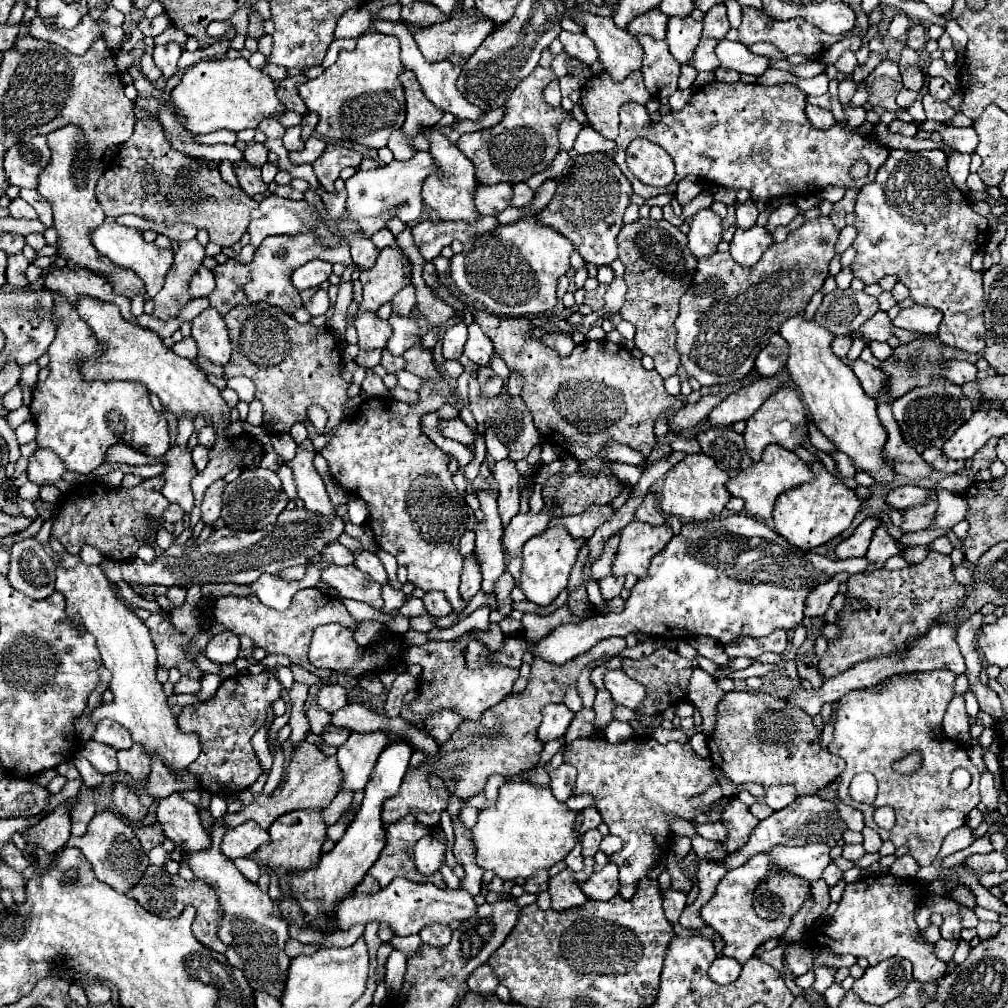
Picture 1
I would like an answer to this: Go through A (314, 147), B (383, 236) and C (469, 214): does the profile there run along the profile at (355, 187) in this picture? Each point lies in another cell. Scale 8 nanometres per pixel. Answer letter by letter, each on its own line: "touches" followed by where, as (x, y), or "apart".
A: apart
B: touches (377, 231)
C: touches (427, 177)

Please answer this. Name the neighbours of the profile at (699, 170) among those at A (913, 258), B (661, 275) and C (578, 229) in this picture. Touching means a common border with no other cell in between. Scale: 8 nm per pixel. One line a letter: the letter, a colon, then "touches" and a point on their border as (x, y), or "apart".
A: touches (877, 170)
B: apart
C: touches (623, 174)

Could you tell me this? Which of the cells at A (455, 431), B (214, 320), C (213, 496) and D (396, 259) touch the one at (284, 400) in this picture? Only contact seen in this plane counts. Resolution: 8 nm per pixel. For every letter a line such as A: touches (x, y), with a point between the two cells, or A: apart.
A: apart
B: touches (229, 340)
C: apart
D: apart

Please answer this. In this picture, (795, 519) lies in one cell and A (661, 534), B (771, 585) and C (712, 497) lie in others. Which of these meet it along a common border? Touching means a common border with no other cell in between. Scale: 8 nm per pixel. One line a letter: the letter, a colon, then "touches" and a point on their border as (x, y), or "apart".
A: apart
B: touches (788, 541)
C: apart

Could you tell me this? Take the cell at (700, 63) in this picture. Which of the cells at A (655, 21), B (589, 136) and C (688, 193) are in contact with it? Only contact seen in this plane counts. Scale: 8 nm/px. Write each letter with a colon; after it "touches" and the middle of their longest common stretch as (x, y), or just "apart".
A: apart
B: apart
C: apart

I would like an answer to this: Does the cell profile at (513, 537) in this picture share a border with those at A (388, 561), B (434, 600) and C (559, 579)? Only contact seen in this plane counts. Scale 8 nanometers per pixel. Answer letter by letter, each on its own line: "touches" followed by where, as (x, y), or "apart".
A: apart
B: apart
C: touches (532, 537)

